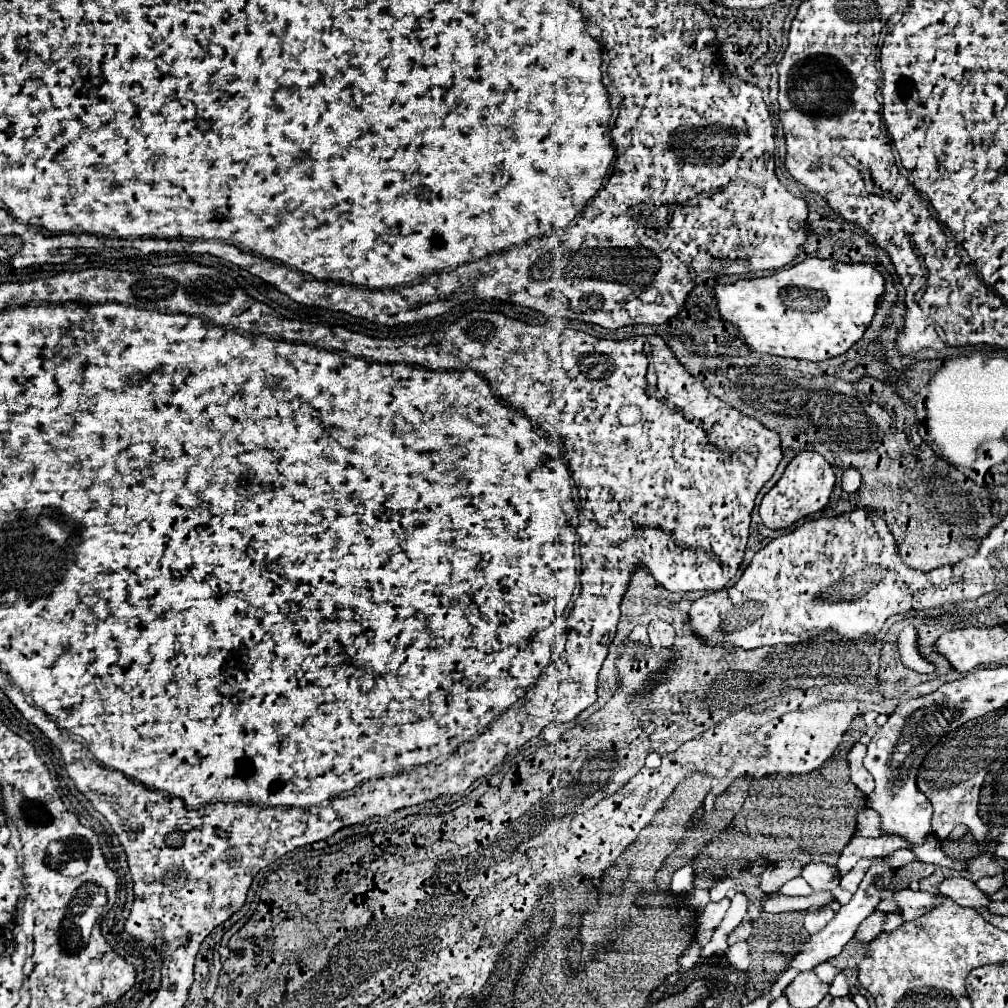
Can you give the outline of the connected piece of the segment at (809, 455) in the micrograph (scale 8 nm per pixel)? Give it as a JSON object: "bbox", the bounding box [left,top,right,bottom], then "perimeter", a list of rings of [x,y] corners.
{"bbox":[760,450,836,528],"perimeter":[[[814,450],[800,452],[798,456],[794,456],[790,460],[782,478],[762,498],[760,518],[762,518],[764,526],[768,526],[768,528],[788,528],[794,522],[798,522],[800,518],[806,518],[808,514],[822,510],[830,500],[834,484],[836,484],[834,468],[830,466],[830,462],[824,456],[820,456]]]}

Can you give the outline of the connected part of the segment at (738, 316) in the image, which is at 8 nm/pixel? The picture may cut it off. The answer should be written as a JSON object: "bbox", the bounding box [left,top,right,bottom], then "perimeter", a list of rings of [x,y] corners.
{"bbox":[714,258,884,362],"perimeter":[[[806,258],[772,276],[714,286],[720,318],[740,330],[750,350],[812,362],[838,356],[860,340],[882,294],[884,278],[876,268],[832,258]]]}

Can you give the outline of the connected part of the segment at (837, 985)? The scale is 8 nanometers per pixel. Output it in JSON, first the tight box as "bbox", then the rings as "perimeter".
{"bbox":[830,972,850,998],"perimeter":[[[838,972],[834,982],[832,982],[832,988],[830,988],[830,994],[834,998],[838,996],[848,996],[850,994],[850,986],[848,986],[848,976],[844,972]]]}

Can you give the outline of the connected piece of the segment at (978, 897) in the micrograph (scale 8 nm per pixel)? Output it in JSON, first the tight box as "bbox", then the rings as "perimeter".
{"bbox":[938,878,992,908],"perimeter":[[[946,878],[940,886],[938,892],[952,898],[960,906],[970,906],[970,908],[986,908],[992,900],[986,892],[982,892],[976,882],[968,878]]]}

